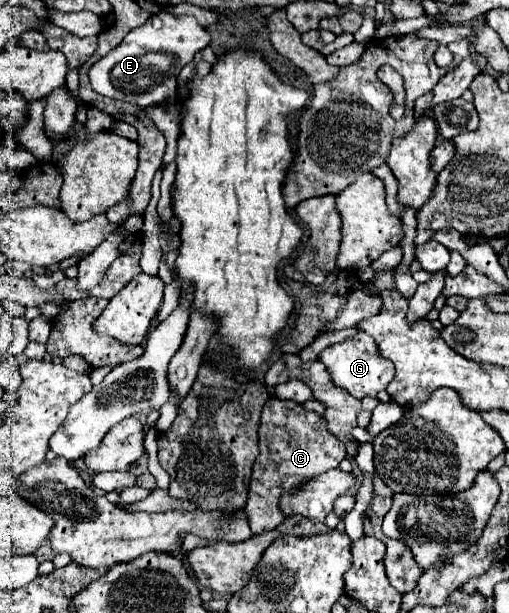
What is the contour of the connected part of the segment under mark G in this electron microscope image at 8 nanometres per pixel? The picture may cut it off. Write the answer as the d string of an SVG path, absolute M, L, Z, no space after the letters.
M357 333L357 335L349 337L349 339L345 339L343 343L329 345L327 349L323 349L317 355L317 359L327 367L333 385L345 389L355 399L363 399L365 395L375 397L379 391L385 391L385 387L389 385L389 381L395 375L393 363L383 359L377 353L377 345L375 345L375 341L367 333Z

